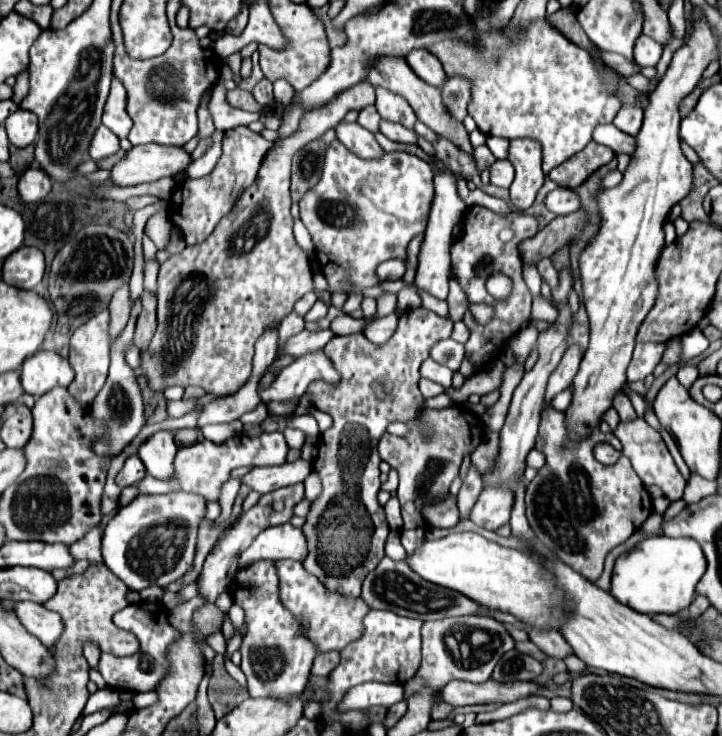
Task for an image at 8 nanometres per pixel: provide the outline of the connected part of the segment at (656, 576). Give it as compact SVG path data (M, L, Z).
M665 534L641 540L633 550L621 554L613 568L611 594L629 608L645 614L679 614L695 598L695 586L705 574L705 556L693 538L669 538Z

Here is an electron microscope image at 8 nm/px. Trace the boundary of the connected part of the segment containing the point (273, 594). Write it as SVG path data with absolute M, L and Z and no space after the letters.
M255 562L249 570L239 570L235 582L231 584L229 594L245 610L247 636L241 644L241 670L247 676L247 688L251 698L275 698L289 702L293 696L299 696L307 686L311 662L317 656L315 646L303 638L303 630L279 602L277 574L273 562Z

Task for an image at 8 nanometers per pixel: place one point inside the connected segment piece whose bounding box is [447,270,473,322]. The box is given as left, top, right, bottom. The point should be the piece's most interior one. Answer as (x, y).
(458, 304)

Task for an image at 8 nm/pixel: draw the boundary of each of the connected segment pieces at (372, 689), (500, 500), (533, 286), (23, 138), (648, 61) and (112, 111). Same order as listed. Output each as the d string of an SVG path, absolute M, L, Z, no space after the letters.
M367 682L367 684L351 688L345 694L343 702L339 704L339 710L343 712L343 710L349 710L351 706L361 706L361 708L383 706L383 708L389 708L391 704L397 704L399 700L403 700L403 686Z
M483 490L469 514L469 520L485 530L497 530L507 524L511 512L511 494L507 490Z
M525 266L525 268L523 268L523 280L525 280L525 284L527 284L527 288L531 290L533 296L541 296L541 282L543 282L543 280L541 280L537 268Z
M19 108L17 112L13 112L5 120L5 130L7 130L7 136L9 136L11 144L15 144L17 148L25 148L25 146L35 142L39 126L37 126L35 114Z
M645 34L639 36L639 42L635 44L635 62L639 66L651 66L655 68L659 58L663 54L663 46L651 42L651 38L647 38Z
M113 78L111 92L109 92L109 98L105 104L105 112L103 112L103 124L107 128L111 128L119 138L127 138L127 134L133 126L133 120L129 118L125 106L127 106L125 88L117 78Z

